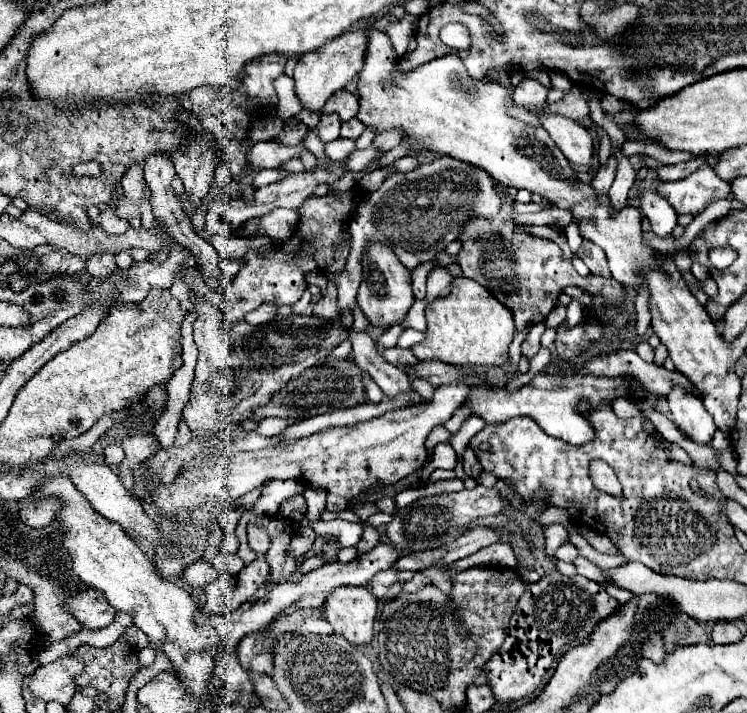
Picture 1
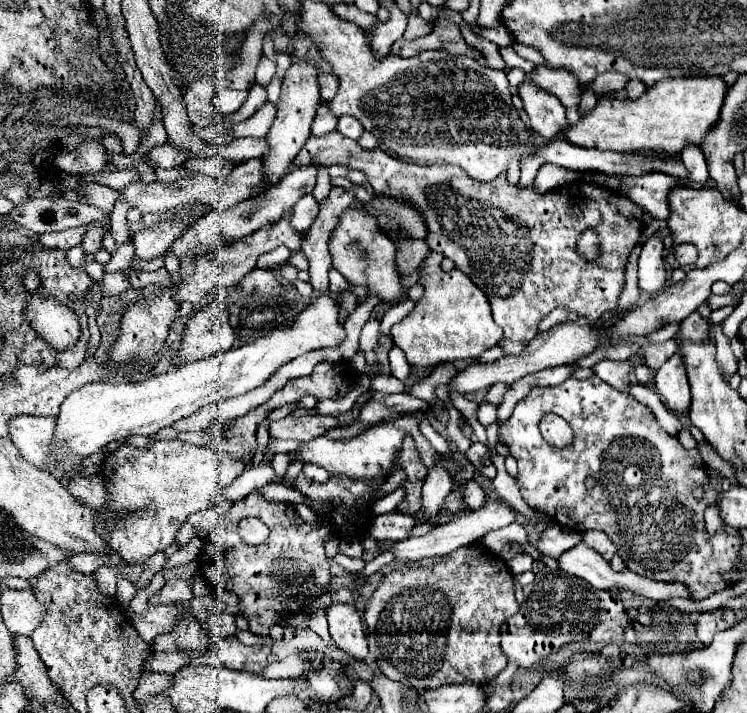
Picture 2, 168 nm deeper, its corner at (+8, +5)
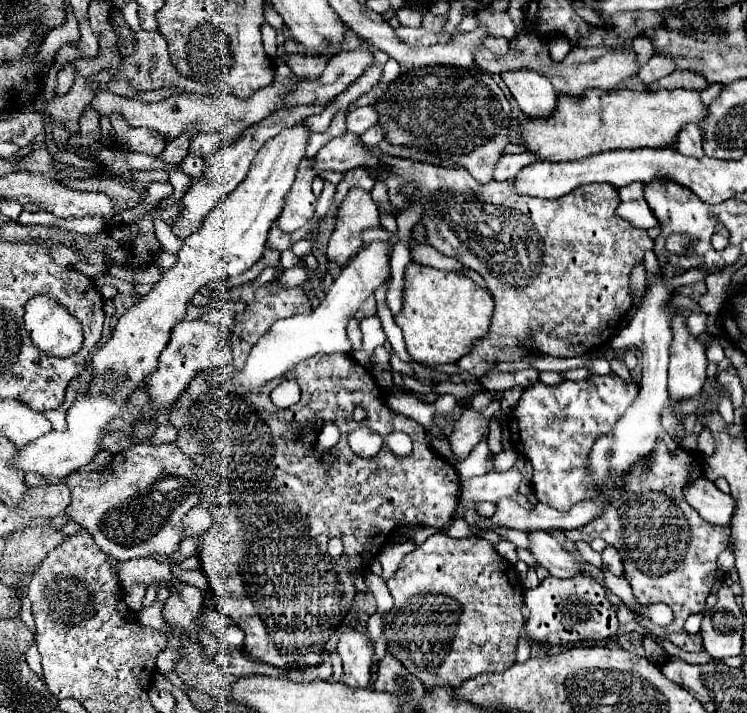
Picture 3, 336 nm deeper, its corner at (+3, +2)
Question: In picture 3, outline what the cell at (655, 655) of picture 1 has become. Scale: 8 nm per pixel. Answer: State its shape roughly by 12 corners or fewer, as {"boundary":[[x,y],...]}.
{"boundary":[[589,574],[525,592],[541,644],[601,642],[619,628]]}

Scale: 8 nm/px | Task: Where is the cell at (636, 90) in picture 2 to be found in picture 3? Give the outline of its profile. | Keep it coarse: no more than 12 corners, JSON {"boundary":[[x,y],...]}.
{"boundary":[[675,70],[651,90],[705,90],[709,82],[691,70]]}

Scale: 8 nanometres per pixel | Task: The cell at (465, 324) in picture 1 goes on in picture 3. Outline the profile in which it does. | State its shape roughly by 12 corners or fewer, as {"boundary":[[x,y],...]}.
{"boundary":[[405,268],[395,316],[409,356],[449,364],[487,334],[493,298],[469,276]]}

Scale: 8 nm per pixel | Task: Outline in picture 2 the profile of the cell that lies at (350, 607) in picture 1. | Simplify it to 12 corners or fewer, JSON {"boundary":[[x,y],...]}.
{"boundary":[[336,603],[326,611],[334,643],[366,659],[368,641],[358,609]]}

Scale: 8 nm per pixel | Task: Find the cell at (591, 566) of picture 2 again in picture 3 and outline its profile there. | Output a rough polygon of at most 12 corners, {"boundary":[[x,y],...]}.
{"boundary":[[543,530],[529,532],[527,550],[551,576],[585,572],[559,542]]}

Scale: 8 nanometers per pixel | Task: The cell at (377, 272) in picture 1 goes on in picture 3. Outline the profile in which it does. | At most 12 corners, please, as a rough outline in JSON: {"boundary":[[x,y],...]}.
{"boundary":[[353,186],[339,206],[327,258],[349,262],[361,230],[381,226],[369,192]]}

